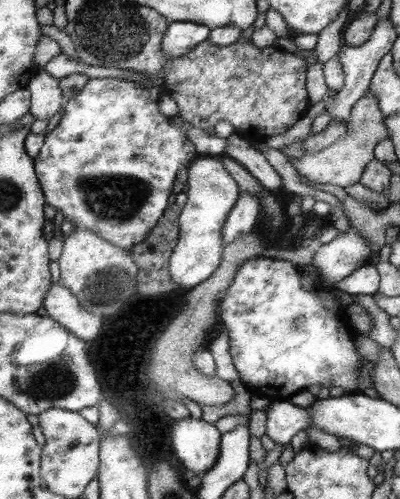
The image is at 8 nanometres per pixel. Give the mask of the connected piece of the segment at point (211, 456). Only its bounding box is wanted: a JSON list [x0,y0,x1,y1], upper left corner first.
[172,416,222,476]

